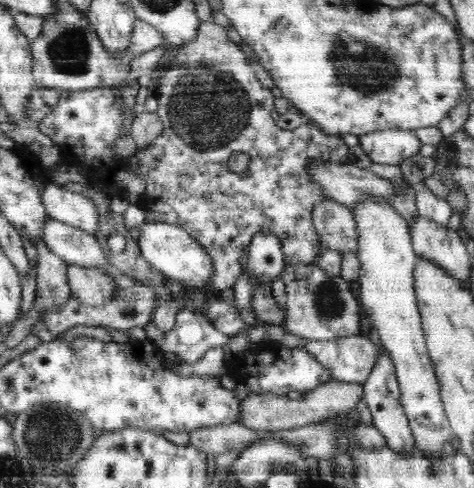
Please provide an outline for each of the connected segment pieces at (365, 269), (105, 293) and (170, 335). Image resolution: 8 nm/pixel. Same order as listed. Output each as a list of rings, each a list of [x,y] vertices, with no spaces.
[[[368,198],[352,208],[354,220],[358,232],[358,252],[360,259],[360,305],[372,320],[372,327],[376,331],[375,338],[379,340],[380,348],[386,349],[388,355],[394,361],[396,378],[401,392],[401,401],[405,410],[409,427],[412,430],[416,448],[418,448],[427,458],[438,458],[443,456],[443,448],[446,442],[453,438],[452,427],[449,424],[446,411],[440,396],[440,381],[437,379],[435,366],[432,364],[426,343],[423,328],[421,325],[420,311],[416,303],[414,292],[414,266],[419,260],[419,256],[413,249],[409,226],[392,208],[390,202],[383,198]]]
[[[67,265],[71,296],[81,304],[102,306],[114,298],[116,288],[112,279],[101,269]]]
[[[183,306],[176,315],[175,325],[164,337],[154,339],[155,345],[164,353],[171,351],[186,363],[195,363],[204,353],[217,346],[224,347],[233,338],[208,322],[206,312],[196,312]]]

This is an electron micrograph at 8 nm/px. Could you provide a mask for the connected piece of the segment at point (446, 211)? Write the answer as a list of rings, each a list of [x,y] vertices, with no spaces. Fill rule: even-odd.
[[[422,182],[416,184],[415,197],[419,216],[432,220],[432,222],[436,222],[436,225],[442,227],[447,227],[450,224],[450,216],[454,211],[446,198],[436,197]]]

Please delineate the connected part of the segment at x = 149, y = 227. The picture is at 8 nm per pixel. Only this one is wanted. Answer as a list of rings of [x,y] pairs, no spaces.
[[[144,222],[138,228],[137,245],[143,257],[160,273],[171,280],[179,281],[181,286],[203,287],[207,289],[209,278],[213,275],[213,262],[198,241],[187,234],[180,226],[166,222]]]

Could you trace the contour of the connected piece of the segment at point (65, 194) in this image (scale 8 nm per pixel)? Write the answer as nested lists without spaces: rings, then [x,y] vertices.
[[[50,182],[42,190],[42,203],[52,219],[66,222],[92,235],[99,230],[99,207],[85,192],[72,192]]]

